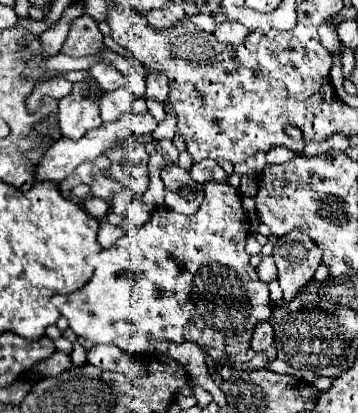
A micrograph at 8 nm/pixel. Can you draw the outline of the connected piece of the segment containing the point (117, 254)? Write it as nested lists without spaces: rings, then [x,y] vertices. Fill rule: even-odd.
[[[209,182],[205,184],[205,200],[201,204],[201,208],[191,214],[191,216],[181,216],[173,210],[157,210],[149,220],[147,224],[143,224],[141,228],[125,234],[113,248],[109,250],[101,250],[99,254],[93,254],[87,258],[87,264],[93,264],[93,276],[91,280],[71,292],[71,294],[63,294],[63,296],[55,296],[53,298],[53,304],[57,304],[59,312],[69,320],[69,328],[77,334],[77,336],[83,336],[87,340],[91,340],[93,344],[115,344],[117,348],[121,348],[123,352],[129,352],[129,354],[139,354],[139,356],[157,356],[157,354],[163,354],[167,350],[167,342],[195,342],[199,346],[205,346],[207,354],[213,358],[213,362],[217,364],[223,356],[227,354],[239,354],[239,352],[247,352],[249,350],[249,342],[251,342],[251,334],[253,334],[253,328],[255,328],[255,322],[259,320],[265,320],[271,316],[273,312],[273,306],[271,306],[271,300],[269,300],[269,290],[267,290],[267,284],[263,284],[259,278],[257,278],[257,272],[255,268],[249,264],[249,254],[245,252],[245,238],[249,234],[249,220],[241,208],[241,194],[229,186],[229,184],[223,184],[223,182]]]

